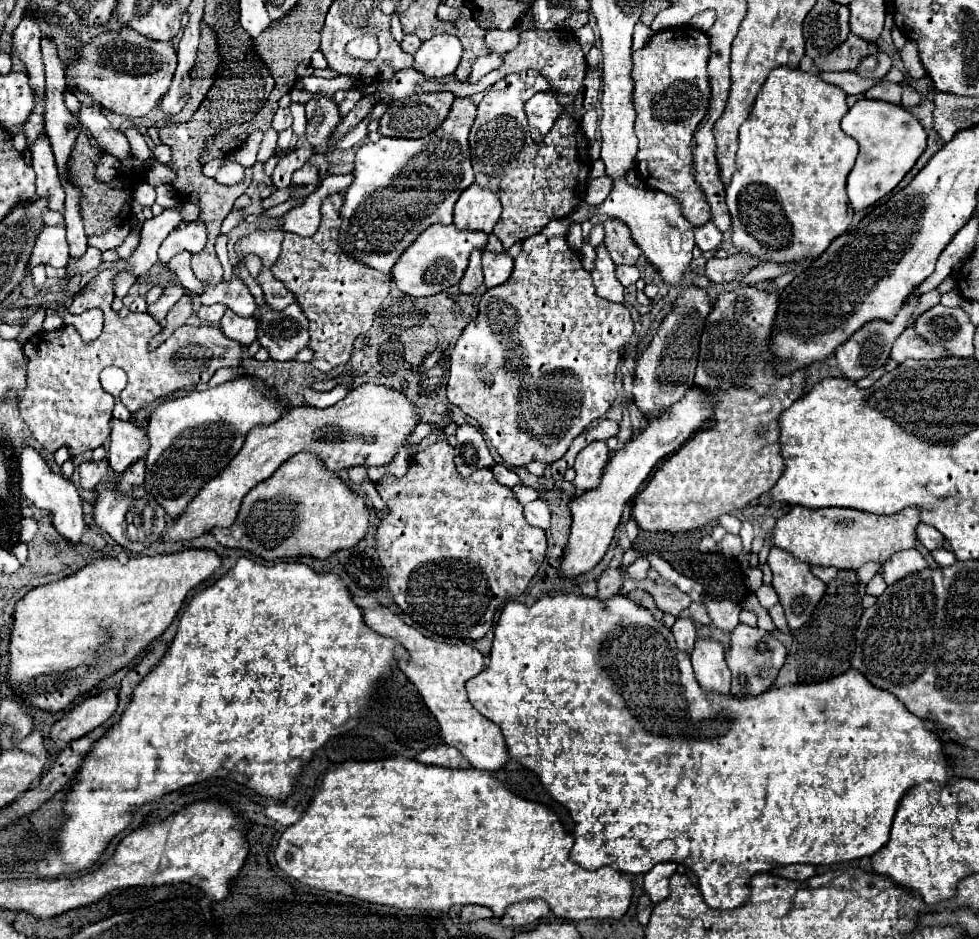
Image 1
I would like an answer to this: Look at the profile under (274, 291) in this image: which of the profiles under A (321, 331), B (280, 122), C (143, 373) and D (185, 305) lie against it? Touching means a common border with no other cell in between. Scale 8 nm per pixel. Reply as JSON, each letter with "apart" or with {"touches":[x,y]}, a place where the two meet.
{"A":{"touches":[284,285]},"B":"apart","C":"apart","D":"apart"}

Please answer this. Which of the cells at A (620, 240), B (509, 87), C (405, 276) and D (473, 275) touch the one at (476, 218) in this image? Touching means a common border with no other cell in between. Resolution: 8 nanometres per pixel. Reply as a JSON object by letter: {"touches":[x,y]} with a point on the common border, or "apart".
{"A":"apart","B":{"touches":[498,200]},"C":{"touches":[469,230]},"D":"apart"}

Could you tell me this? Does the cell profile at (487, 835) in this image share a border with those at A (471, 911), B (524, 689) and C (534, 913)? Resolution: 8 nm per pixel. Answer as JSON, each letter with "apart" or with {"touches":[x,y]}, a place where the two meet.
{"A":{"touches":[479,904]},"B":{"touches":[597,868]},"C":{"touches":[527,900]}}

